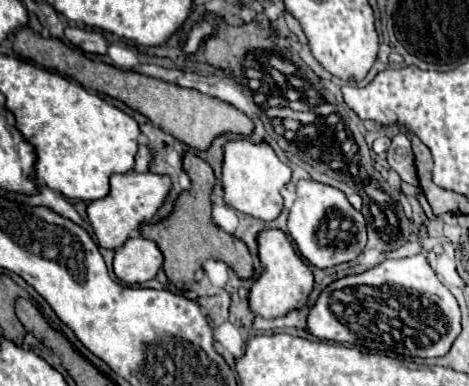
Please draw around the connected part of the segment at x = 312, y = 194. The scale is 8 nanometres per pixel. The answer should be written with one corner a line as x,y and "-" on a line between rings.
315,180
297,182
297,198
289,210
287,228
299,252
317,268
331,268
349,262
357,258
359,252
365,248
363,214
349,204
341,190

